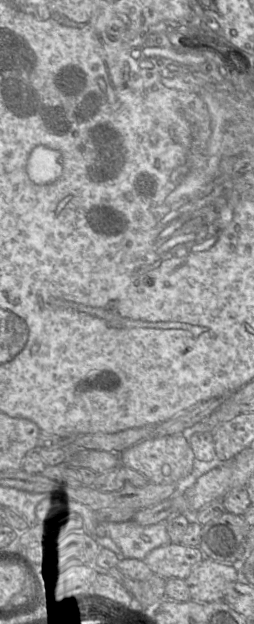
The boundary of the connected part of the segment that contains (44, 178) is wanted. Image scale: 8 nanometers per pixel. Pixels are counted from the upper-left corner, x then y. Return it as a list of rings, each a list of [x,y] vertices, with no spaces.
[[[38,145],[32,149],[27,159],[26,173],[31,180],[50,184],[62,172],[61,155],[57,150]]]

